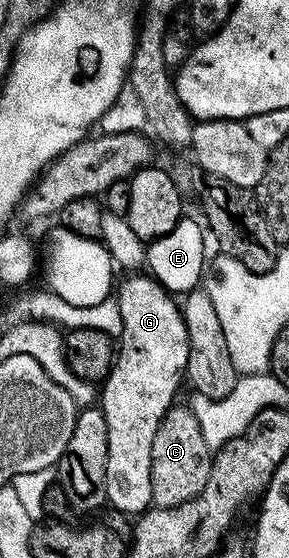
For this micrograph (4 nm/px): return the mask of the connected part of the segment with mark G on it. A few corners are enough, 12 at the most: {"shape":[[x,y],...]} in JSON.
{"shape":[[154,277],[117,287],[123,334],[101,384],[107,503],[152,506],[153,437],[189,337]]}

